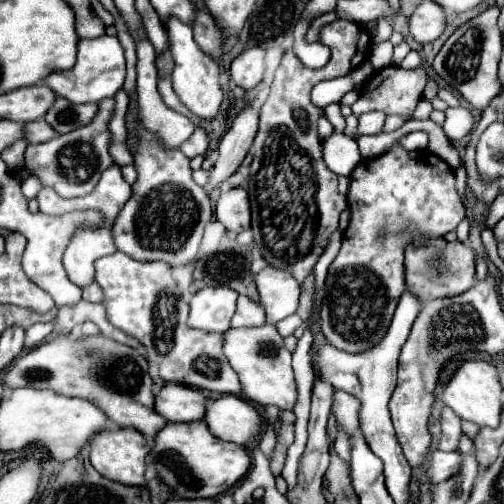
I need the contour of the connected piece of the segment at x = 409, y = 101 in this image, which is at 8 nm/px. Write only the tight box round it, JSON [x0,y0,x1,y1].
[351,65,426,119]

